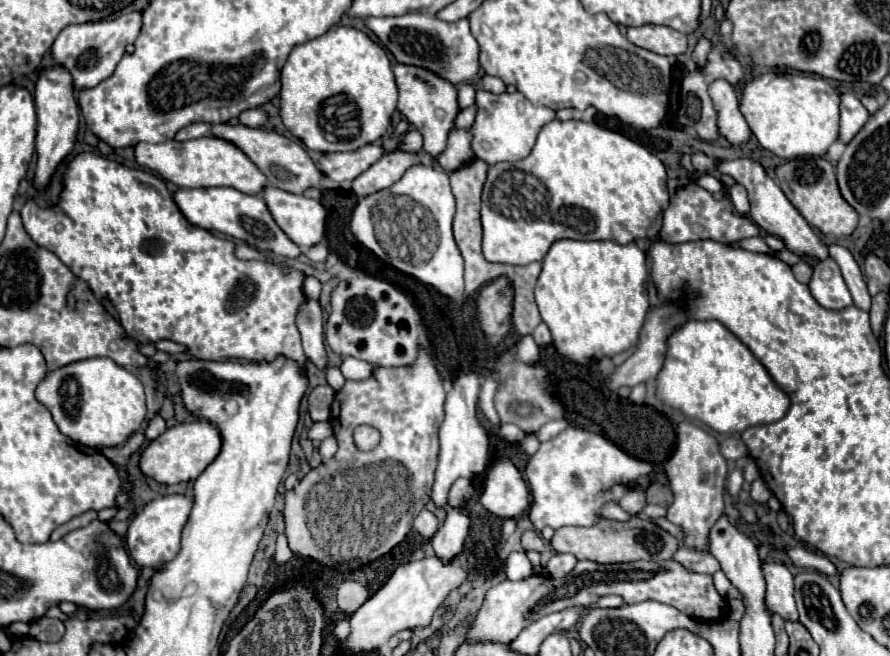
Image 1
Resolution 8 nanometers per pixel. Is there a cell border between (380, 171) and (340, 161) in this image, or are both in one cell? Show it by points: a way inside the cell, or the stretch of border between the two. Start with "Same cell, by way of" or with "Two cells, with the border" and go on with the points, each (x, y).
Two cells, with the border (348, 183), (357, 178), (359, 174), (365, 172), (365, 170), (368, 170), (375, 162), (383, 158), (385, 154), (388, 154), (389, 150)

